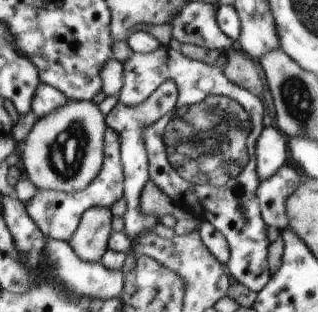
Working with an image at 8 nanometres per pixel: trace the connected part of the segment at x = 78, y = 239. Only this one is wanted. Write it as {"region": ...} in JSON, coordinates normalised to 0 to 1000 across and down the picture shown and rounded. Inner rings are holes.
{"region":[[[274,667],[242,712],[230,760],[211,776],[264,840],[311,840],[333,811],[349,750],[352,689],[336,667]]]}

